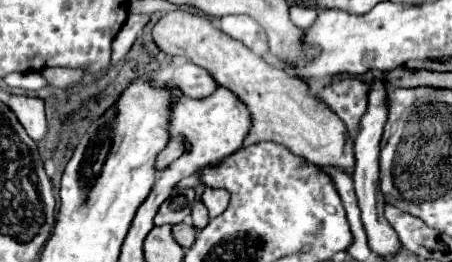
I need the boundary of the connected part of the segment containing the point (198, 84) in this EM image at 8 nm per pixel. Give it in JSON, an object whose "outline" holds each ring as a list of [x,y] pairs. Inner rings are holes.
{"outline":[[[194,63],[178,67],[174,71],[174,77],[172,77],[170,85],[178,87],[186,97],[192,97],[192,99],[204,99],[210,93],[214,93],[216,87],[218,87],[214,77],[208,75],[206,69],[200,69]]]}

